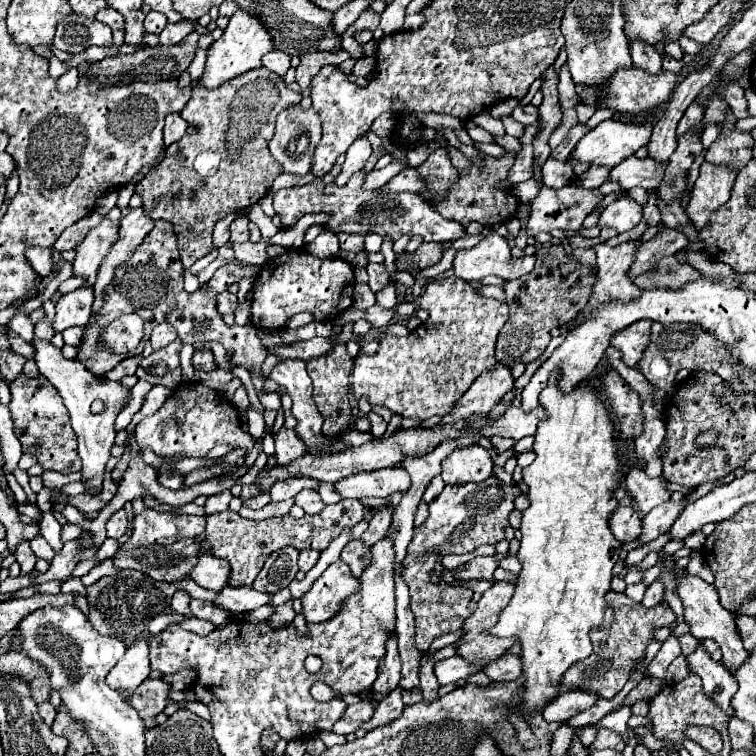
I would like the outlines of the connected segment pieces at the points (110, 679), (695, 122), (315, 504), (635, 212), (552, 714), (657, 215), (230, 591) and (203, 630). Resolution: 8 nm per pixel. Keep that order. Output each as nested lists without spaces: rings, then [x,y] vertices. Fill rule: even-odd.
[[[139,638],[127,648],[127,654],[115,664],[115,668],[111,668],[107,674],[107,684],[117,692],[125,692],[129,700],[135,688],[149,676],[149,672],[149,648],[147,642]]]
[[[693,102],[693,104],[689,104],[689,108],[687,108],[687,112],[683,114],[683,118],[679,120],[679,128],[677,128],[677,132],[683,134],[683,132],[687,132],[689,128],[699,126],[701,120],[703,120],[703,108],[701,108],[699,104]]]
[[[305,488],[303,492],[299,492],[295,496],[295,504],[301,506],[307,514],[319,514],[323,510],[323,506],[325,506],[321,496],[317,494],[317,490],[309,490],[309,488]]]
[[[623,198],[611,202],[601,214],[599,214],[599,226],[601,228],[615,228],[617,232],[631,230],[641,220],[641,206],[633,198]]]
[[[561,692],[559,698],[555,698],[543,712],[543,718],[547,722],[565,722],[571,716],[595,706],[599,696],[591,696],[591,692]]]
[[[647,190],[649,198],[647,204],[643,204],[643,220],[647,222],[647,226],[657,226],[661,222],[661,212],[657,206],[657,190]]]
[[[239,586],[239,588],[223,588],[219,596],[215,598],[215,604],[229,612],[251,612],[263,604],[267,604],[271,596],[267,592],[255,592],[251,586]]]
[[[191,616],[189,620],[185,620],[185,622],[181,622],[181,626],[185,628],[185,630],[191,630],[191,632],[197,632],[197,634],[209,634],[213,628],[215,628],[215,624],[213,622],[209,622],[209,620],[201,620],[201,618],[195,618],[195,616]]]

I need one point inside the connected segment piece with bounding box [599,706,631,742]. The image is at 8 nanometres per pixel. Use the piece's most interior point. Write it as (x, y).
(617, 720)

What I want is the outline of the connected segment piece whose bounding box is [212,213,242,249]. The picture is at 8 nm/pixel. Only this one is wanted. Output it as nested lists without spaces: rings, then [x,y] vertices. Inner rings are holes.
[[[229,213],[215,224],[212,235],[214,248],[219,249],[230,241],[230,224],[241,216],[241,214]]]

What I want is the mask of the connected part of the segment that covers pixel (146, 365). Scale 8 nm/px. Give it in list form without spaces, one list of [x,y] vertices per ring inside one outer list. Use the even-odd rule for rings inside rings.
[[[173,340],[169,346],[151,352],[147,358],[141,360],[137,368],[137,378],[147,380],[149,384],[161,384],[171,390],[181,386],[179,348],[181,348],[181,342]]]

